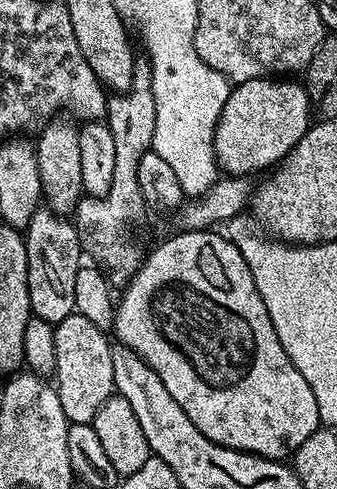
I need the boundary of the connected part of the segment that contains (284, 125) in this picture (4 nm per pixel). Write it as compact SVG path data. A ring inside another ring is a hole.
M270 77L239 83L230 90L226 105L218 117L213 145L217 166L226 176L253 177L256 171L263 171L267 167L276 168L289 151L299 145L303 133L307 133L311 125L311 104L304 86L300 82L292 83L293 81L289 77Z

